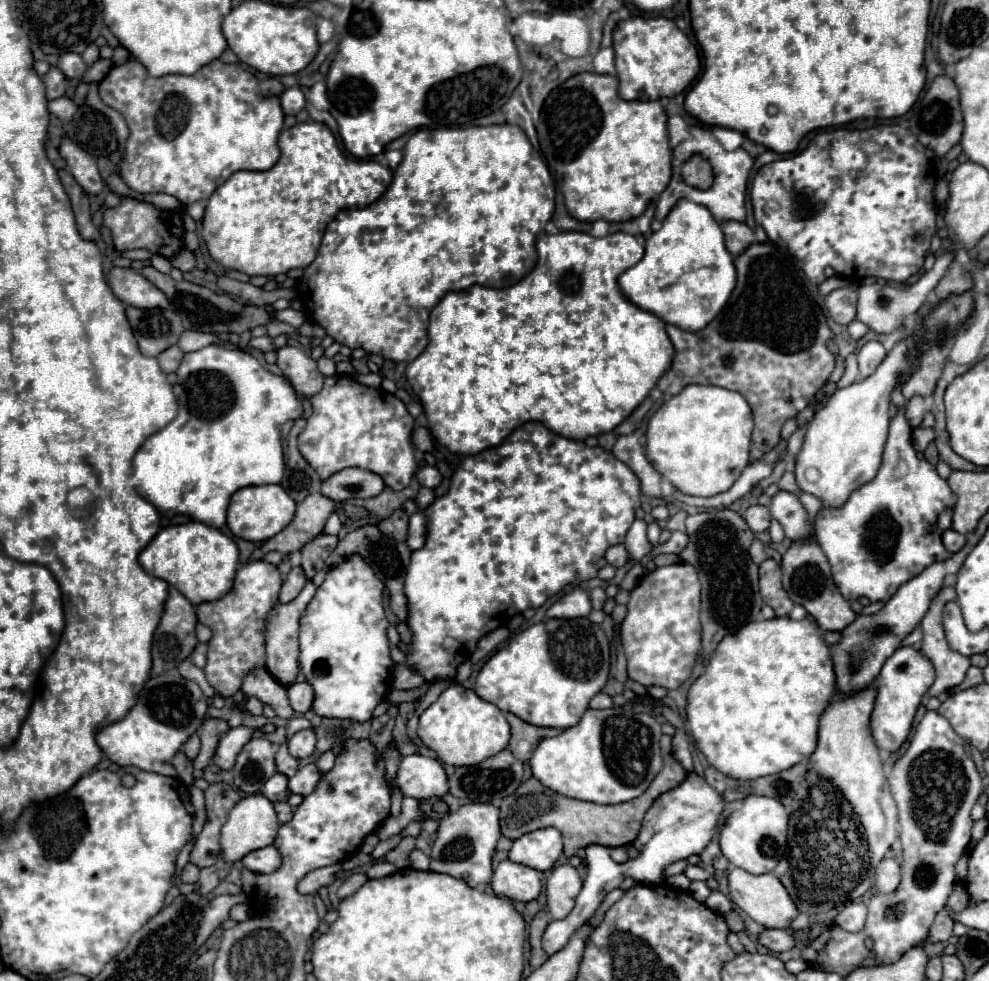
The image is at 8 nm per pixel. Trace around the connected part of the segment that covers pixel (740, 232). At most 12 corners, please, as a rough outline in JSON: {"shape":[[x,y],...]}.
{"shape":[[746,223],[722,225],[726,249],[738,257],[754,243]]}

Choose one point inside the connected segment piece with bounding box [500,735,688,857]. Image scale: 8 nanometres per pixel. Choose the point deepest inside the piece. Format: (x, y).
(533, 806)

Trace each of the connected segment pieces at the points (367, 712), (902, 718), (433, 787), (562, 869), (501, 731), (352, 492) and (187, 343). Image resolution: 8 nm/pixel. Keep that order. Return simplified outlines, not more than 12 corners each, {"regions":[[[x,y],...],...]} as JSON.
{"regions":[[[332,567],[300,619],[316,715],[368,721],[394,671],[384,583]],[[898,647],[874,681],[880,749],[906,741],[934,679],[930,659]],[[402,757],[394,781],[404,797],[448,793],[442,763]],[[556,865],[546,881],[548,913],[564,919],[582,889],[578,871]],[[452,683],[420,715],[442,763],[482,763],[508,745],[496,705]],[[344,469],[322,483],[332,501],[368,499],[384,479],[366,469]],[[184,331],[178,347],[198,351],[210,343],[218,337],[202,331]]]}

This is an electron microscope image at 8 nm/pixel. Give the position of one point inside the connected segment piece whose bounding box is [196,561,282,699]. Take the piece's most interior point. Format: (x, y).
(238, 621)

